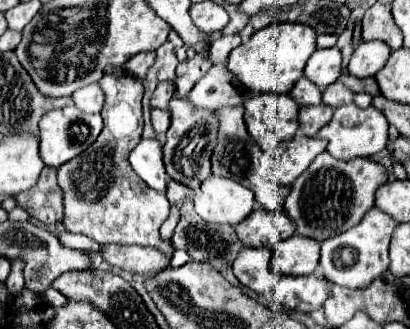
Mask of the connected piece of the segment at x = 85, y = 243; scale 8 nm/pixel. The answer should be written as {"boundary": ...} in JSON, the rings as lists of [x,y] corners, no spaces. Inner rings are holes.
{"boundary":[[[64,232],[58,235],[60,242],[65,247],[76,249],[76,250],[91,250],[100,253],[100,243],[94,242],[91,239],[87,238],[81,234],[73,234],[70,232]]]}

